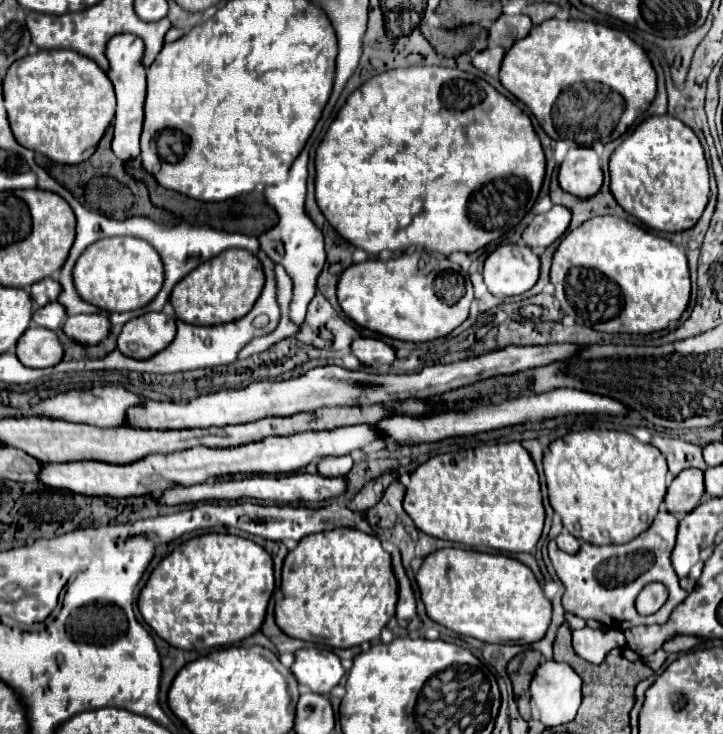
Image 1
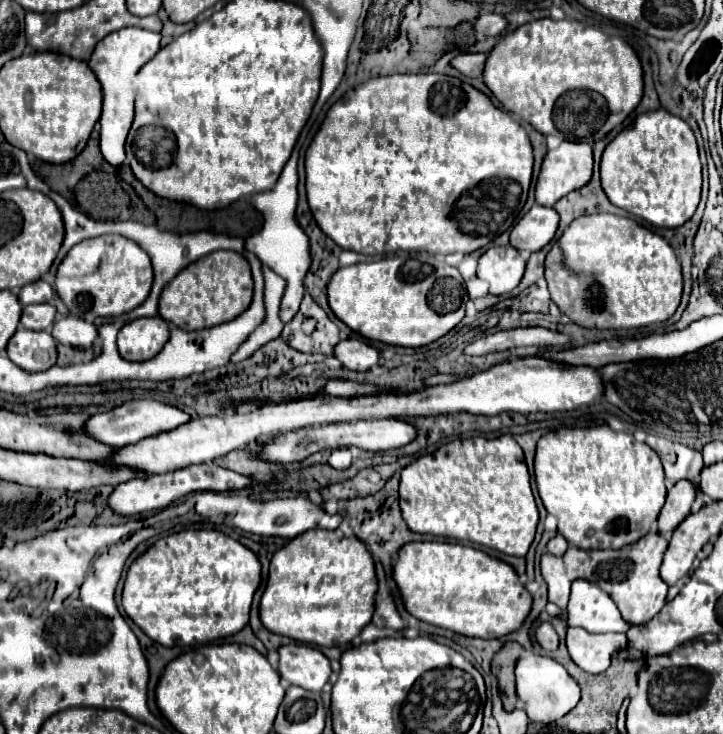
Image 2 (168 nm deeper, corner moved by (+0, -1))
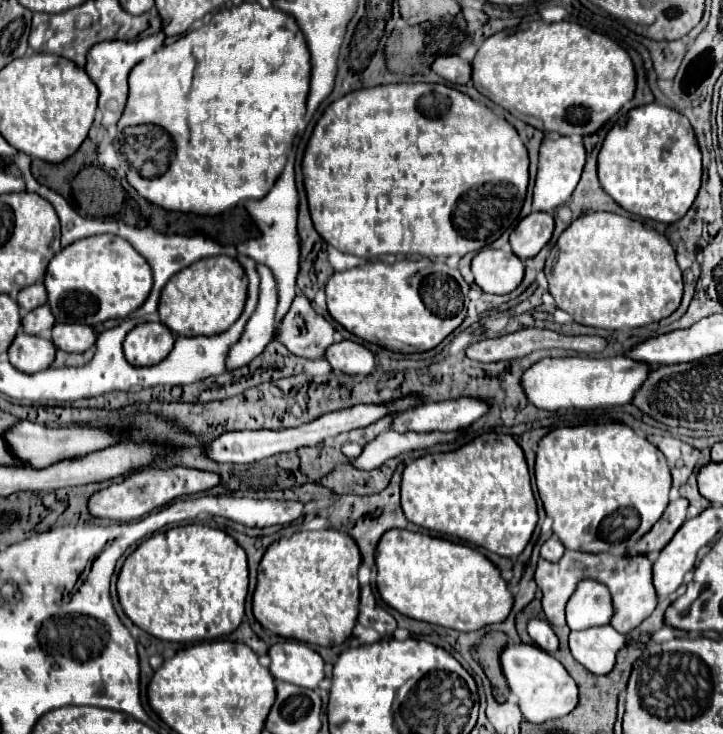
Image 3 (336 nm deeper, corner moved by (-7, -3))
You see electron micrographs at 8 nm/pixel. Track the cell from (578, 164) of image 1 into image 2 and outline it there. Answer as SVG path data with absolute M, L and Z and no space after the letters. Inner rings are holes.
M564 141L564 143L560 143L560 147L550 149L544 157L542 171L540 171L540 177L536 183L536 203L554 205L564 195L568 195L576 189L582 189L592 179L592 167L594 167L592 155L591 145L584 141L572 141L572 143Z

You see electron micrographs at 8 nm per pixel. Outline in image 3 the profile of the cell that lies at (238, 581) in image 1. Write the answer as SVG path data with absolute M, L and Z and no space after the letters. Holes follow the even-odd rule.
M197 523L145 539L125 559L117 577L125 615L149 635L175 643L199 643L233 633L243 621L247 591L245 551L225 531Z

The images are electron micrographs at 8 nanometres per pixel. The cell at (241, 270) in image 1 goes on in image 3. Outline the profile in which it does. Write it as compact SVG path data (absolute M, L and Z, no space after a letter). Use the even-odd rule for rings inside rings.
M205 257L171 277L159 299L159 317L177 335L217 335L229 329L241 315L247 299L247 277L243 267L227 257Z

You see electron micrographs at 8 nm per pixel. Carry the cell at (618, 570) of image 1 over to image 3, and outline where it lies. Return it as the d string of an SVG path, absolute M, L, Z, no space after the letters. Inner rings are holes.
M565 551L565 555L555 563L539 559L537 571L535 571L535 583L543 591L543 599L541 599L543 613L553 627L565 625L565 605L569 597L573 595L573 591L577 589L577 583L583 579L595 579L607 585L611 593L611 601L615 605L615 617L611 617L611 627L623 635L639 627L643 619L647 619L657 605L655 587L651 581L651 561L647 557L643 555L623 557L623 555L611 555L611 553L593 555L593 553L581 553L581 551Z

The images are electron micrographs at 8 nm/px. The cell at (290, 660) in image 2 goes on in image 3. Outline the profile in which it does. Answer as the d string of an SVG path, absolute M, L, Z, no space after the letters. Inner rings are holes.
M281 641L269 647L269 671L277 681L317 689L323 679L323 659L305 643Z

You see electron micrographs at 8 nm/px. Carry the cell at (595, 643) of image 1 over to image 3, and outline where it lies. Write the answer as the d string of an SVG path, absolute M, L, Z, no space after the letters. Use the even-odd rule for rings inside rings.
M611 625L569 633L573 657L595 675L607 675L613 669L615 655L623 645L625 635L617 633Z

